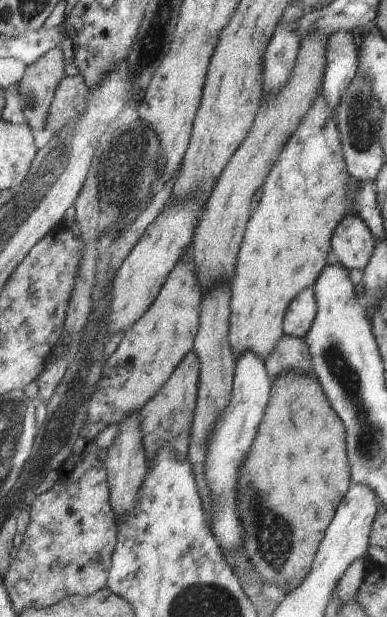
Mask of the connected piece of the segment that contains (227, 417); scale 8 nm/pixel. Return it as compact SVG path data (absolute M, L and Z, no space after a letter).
M244 351L234 362L231 396L224 411L218 415L214 429L206 441L204 457L204 481L212 499L212 525L209 527L224 551L238 549L242 545L242 525L236 513L236 479L248 447L252 445L264 408L268 403L271 382L266 375L264 361L252 351Z

